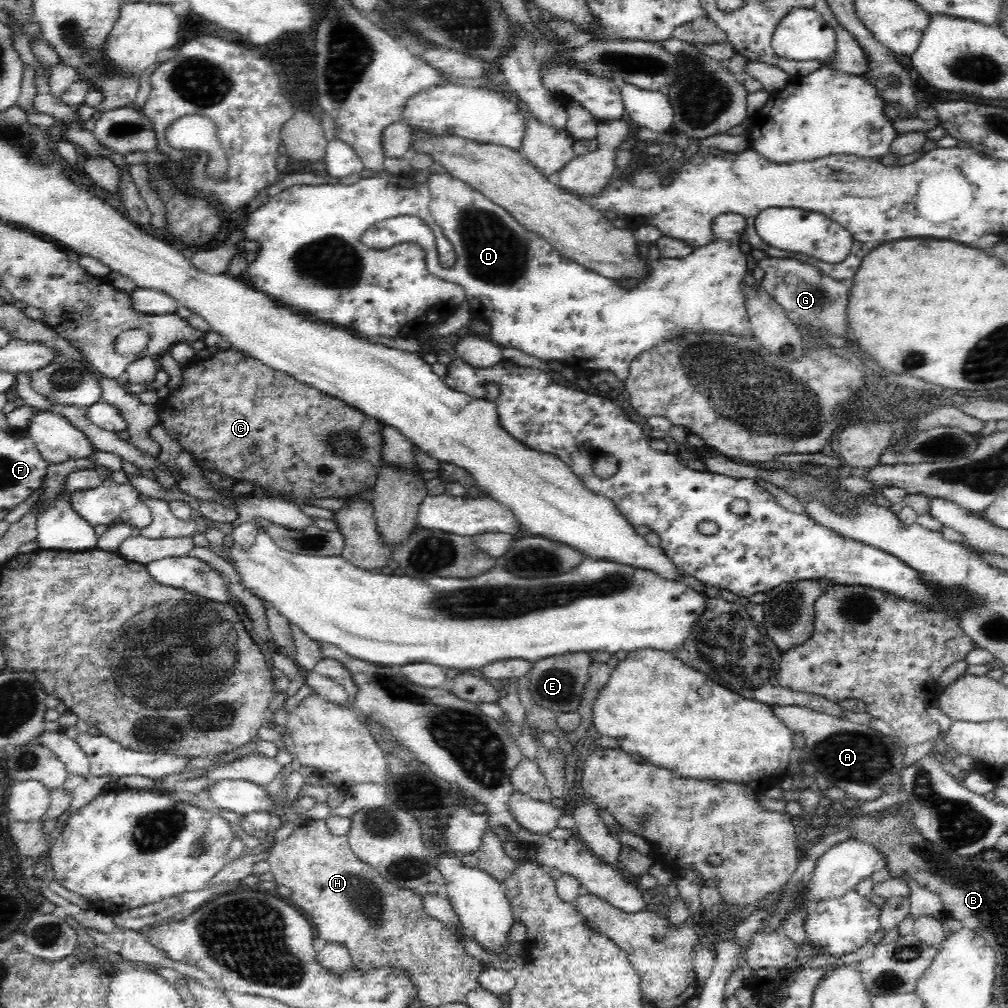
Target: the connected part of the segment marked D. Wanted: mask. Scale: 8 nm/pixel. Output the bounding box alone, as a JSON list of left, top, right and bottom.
[361,172,752,381]

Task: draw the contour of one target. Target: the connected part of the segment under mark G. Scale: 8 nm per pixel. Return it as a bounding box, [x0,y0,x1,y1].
[758,257,850,337]

